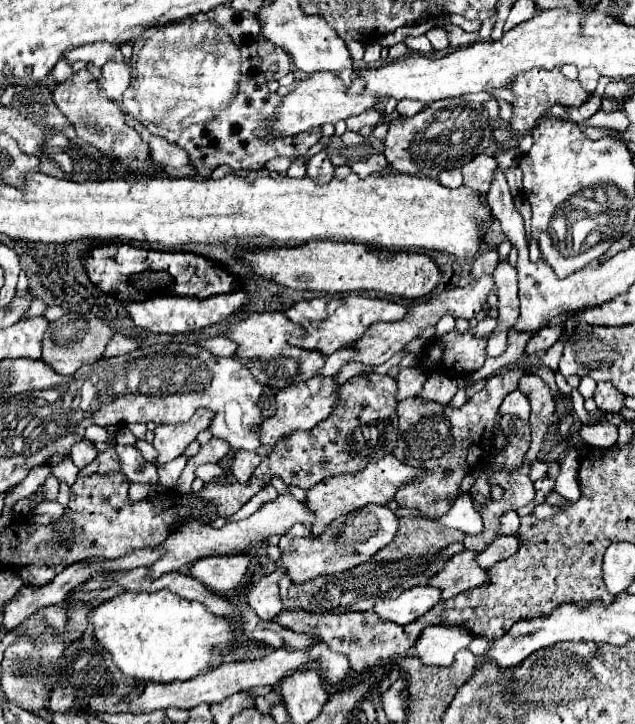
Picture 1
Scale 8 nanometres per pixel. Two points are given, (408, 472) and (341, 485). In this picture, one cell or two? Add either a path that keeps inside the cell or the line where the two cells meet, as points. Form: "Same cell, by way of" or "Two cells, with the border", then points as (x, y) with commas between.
Same cell, by way of (353, 486), (342, 484)

